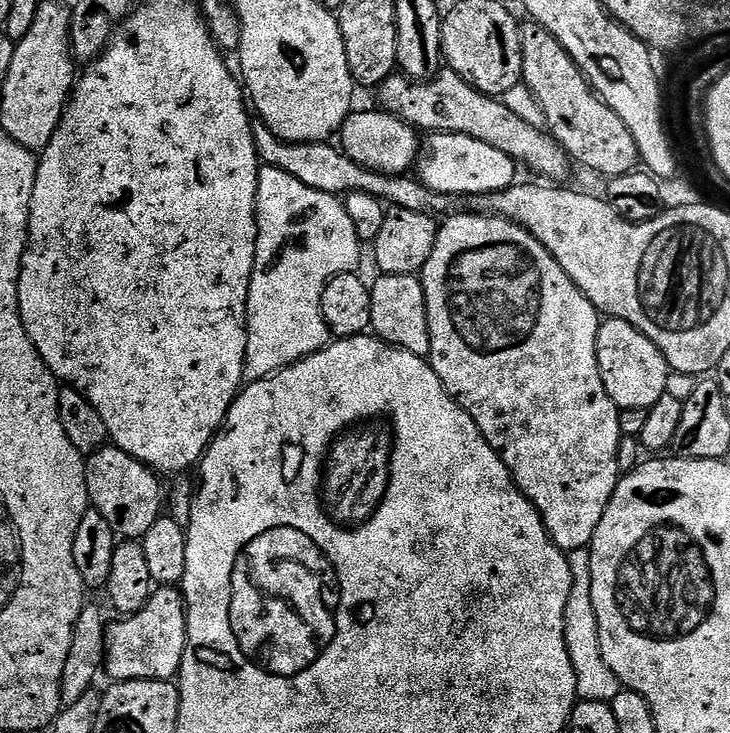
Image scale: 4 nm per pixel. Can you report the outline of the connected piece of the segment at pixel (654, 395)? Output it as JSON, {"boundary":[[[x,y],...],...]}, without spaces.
{"boundary":[[[605,319],[598,330],[596,349],[602,386],[606,386],[606,394],[610,394],[617,408],[642,411],[665,396],[670,373],[668,363],[662,350],[658,350],[642,330],[630,326],[630,322]]]}

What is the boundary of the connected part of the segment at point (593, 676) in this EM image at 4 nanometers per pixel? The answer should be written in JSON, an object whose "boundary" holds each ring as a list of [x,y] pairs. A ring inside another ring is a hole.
{"boundary":[[[587,548],[574,550],[568,553],[570,562],[570,574],[572,575],[572,586],[570,588],[570,599],[566,602],[566,650],[570,650],[570,663],[574,665],[574,678],[576,679],[576,694],[580,700],[590,702],[602,702],[611,704],[614,698],[622,690],[619,678],[606,666],[606,658],[602,658],[602,642],[598,638],[598,614],[594,614],[594,598],[590,594],[590,554]]]}

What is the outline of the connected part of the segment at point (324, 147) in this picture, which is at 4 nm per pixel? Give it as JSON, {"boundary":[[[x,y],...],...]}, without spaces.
{"boundary":[[[259,122],[253,123],[252,133],[261,165],[286,170],[286,174],[298,178],[298,182],[310,186],[310,190],[322,190],[331,196],[340,196],[350,192],[369,192],[379,196],[389,205],[406,210],[415,212],[431,210],[433,213],[449,211],[447,210],[450,204],[449,197],[432,192],[425,184],[421,184],[419,179],[408,180],[409,178],[404,176],[383,176],[380,172],[366,170],[354,163],[350,157],[345,156],[335,143],[291,144],[285,140],[279,140],[265,124]]]}

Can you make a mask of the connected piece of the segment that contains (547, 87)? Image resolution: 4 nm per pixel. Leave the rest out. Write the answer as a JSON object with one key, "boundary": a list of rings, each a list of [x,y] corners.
{"boundary":[[[525,23],[520,30],[522,42],[522,83],[534,94],[542,114],[546,114],[546,128],[560,143],[577,165],[597,172],[603,178],[635,172],[640,151],[634,142],[634,134],[626,130],[626,122],[610,110],[584,79],[584,74],[566,54],[562,42],[542,26]]]}

